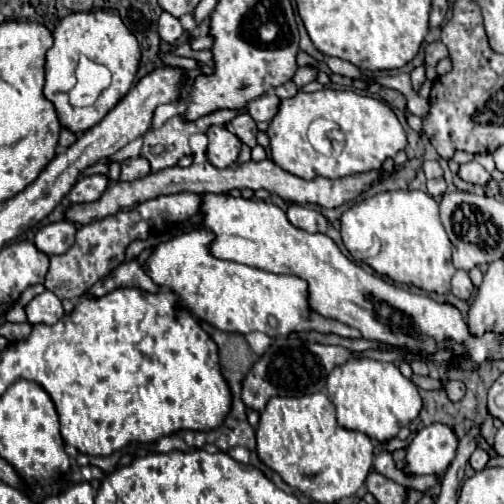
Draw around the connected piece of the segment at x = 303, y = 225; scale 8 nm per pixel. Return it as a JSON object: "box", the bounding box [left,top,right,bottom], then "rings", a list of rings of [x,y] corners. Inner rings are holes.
{"box":[286,204,328,234],"rings":[[[290,204],[288,210],[286,210],[286,214],[288,214],[288,220],[296,228],[300,228],[304,232],[310,232],[310,234],[326,232],[328,220],[320,212],[312,210],[312,208],[306,208],[306,206],[300,206],[300,204]]]}

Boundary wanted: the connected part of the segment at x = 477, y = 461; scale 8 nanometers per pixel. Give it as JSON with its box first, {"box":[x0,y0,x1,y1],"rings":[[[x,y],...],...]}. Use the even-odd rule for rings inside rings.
{"box":[470,448,490,472],"rings":[[[476,448],[474,450],[474,454],[470,456],[470,466],[478,472],[478,470],[484,470],[484,466],[486,466],[486,462],[490,460],[490,456],[488,456],[488,452],[484,452],[482,448]]]}

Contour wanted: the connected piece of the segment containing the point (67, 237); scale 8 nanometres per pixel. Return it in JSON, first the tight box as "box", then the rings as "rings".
{"box":[34,220,76,256],"rings":[[[68,220],[50,222],[36,232],[34,244],[40,252],[48,256],[56,256],[56,254],[64,254],[74,244],[74,234],[76,234],[76,226],[72,222]]]}

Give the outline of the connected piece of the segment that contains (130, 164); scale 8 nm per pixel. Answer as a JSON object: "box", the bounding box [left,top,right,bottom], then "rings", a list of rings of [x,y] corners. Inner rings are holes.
{"box":[120,158,150,180],"rings":[[[134,158],[134,160],[124,160],[122,162],[122,172],[120,180],[138,180],[150,174],[150,162],[146,158]]]}

